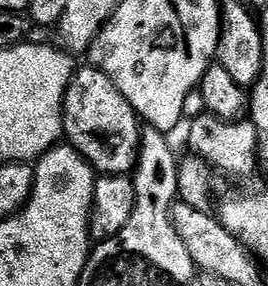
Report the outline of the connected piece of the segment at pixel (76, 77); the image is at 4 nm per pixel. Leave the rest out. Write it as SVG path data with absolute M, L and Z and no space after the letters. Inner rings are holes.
M91 64L73 73L64 94L61 114L65 141L101 175L129 175L140 146L140 118L113 81Z

